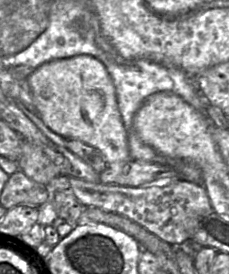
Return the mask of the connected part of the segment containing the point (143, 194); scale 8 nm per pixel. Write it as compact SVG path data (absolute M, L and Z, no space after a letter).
M58 175L46 186L52 194L58 191L69 192L84 206L123 215L172 246L179 246L190 240L198 221L213 212L204 186L185 180L178 180L165 186L127 187L91 183L67 175Z

